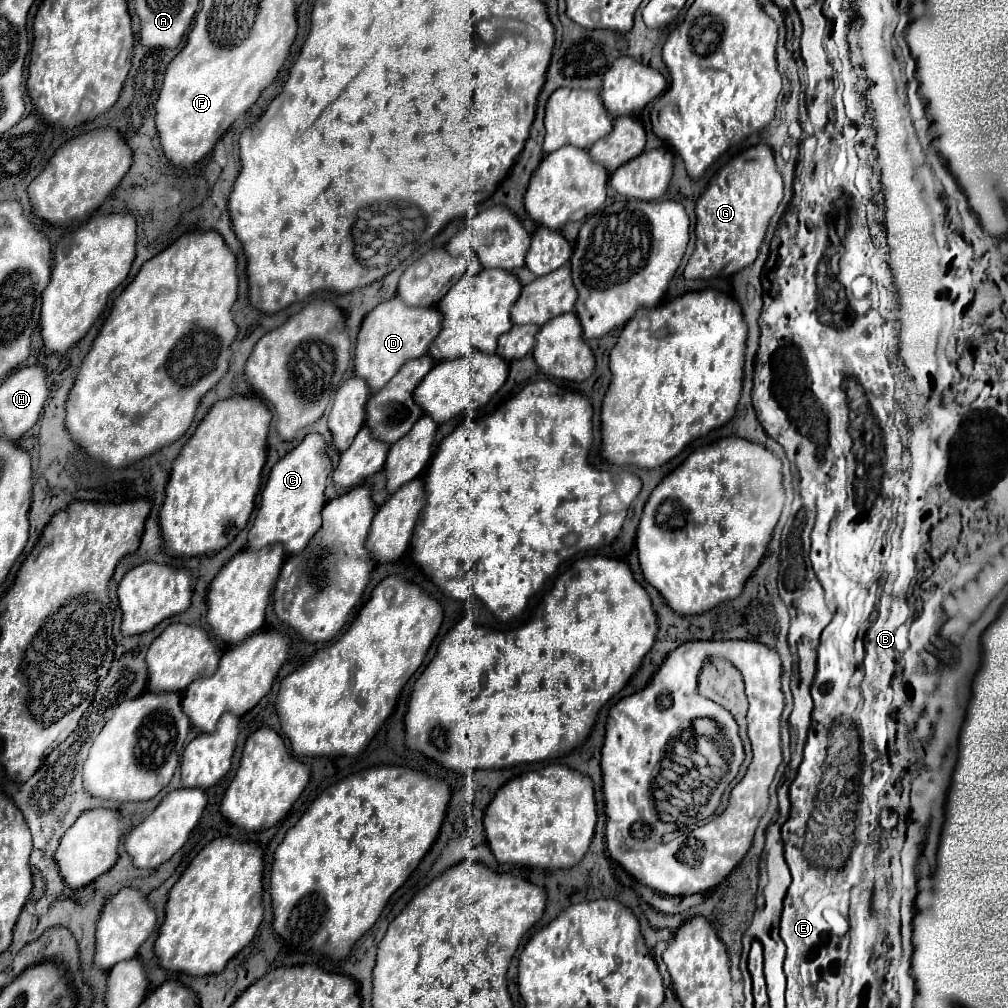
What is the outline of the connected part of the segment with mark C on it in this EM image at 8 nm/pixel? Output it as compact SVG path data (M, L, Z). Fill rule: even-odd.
M310 433L304 441L284 455L270 471L268 483L262 491L262 503L256 513L254 525L248 531L248 551L260 551L266 545L282 543L288 555L298 555L306 549L308 541L322 527L320 511L326 505L324 489L332 461L326 455L326 441L318 433Z

